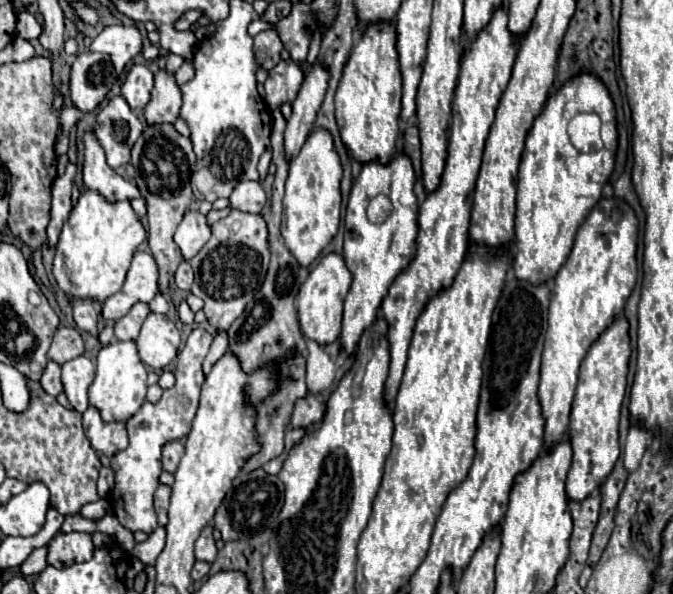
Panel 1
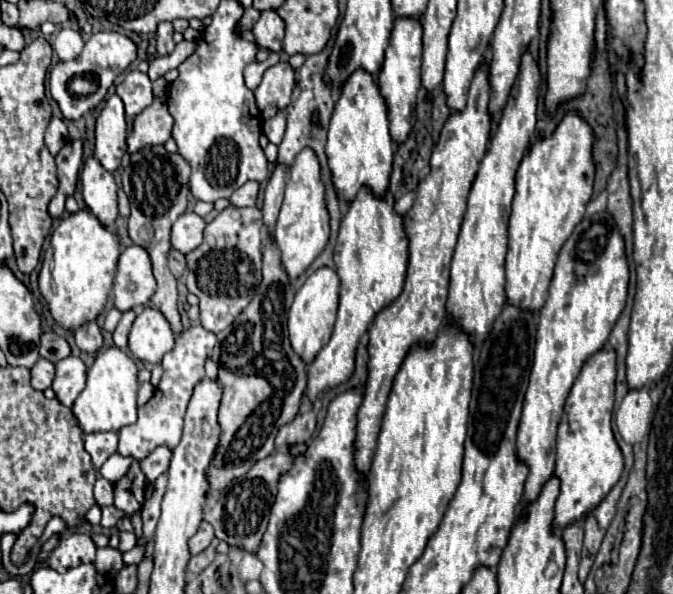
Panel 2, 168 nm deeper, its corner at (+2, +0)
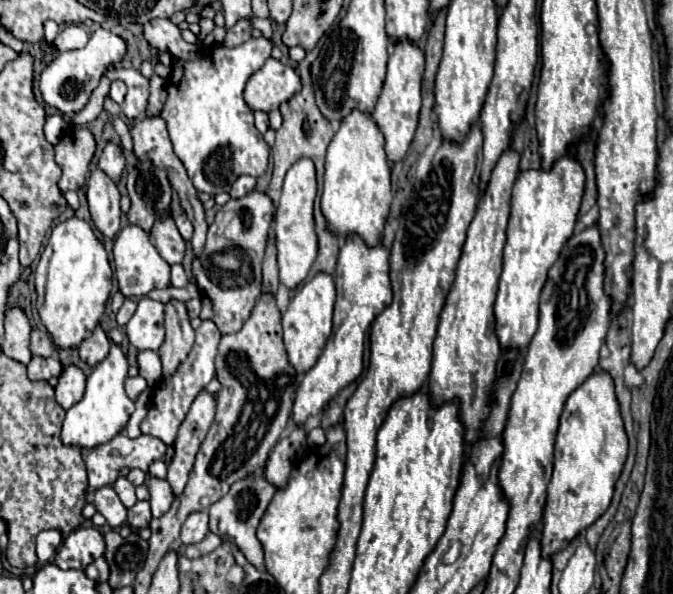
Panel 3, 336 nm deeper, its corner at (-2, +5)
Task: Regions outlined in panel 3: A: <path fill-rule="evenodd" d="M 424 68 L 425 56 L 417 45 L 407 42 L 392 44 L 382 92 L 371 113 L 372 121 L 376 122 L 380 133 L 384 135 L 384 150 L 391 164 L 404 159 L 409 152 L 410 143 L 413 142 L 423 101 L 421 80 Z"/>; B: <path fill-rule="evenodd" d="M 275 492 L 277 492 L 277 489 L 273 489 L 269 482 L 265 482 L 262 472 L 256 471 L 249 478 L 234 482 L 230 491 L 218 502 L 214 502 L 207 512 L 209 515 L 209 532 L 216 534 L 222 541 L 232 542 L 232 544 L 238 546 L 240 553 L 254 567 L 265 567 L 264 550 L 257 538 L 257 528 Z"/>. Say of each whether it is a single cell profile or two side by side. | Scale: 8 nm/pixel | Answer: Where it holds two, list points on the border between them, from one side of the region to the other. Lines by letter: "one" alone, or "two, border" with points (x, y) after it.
A: one
B: one

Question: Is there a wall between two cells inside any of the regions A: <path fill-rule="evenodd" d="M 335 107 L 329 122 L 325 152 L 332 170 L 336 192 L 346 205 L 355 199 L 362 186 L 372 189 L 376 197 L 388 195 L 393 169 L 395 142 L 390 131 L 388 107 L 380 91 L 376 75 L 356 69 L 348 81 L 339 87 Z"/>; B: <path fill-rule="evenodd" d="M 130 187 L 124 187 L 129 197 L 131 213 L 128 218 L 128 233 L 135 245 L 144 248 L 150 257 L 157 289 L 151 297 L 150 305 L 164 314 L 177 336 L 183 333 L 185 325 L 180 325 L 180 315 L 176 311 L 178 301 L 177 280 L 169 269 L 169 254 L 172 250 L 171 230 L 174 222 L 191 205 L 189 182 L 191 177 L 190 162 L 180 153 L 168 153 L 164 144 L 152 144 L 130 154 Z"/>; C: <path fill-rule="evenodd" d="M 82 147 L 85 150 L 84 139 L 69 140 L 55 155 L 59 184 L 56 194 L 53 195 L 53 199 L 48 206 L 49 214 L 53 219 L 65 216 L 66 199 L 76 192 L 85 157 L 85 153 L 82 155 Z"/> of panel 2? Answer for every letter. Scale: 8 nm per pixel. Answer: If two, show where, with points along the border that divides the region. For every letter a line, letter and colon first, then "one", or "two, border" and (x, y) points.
A: one
B: one
C: one

